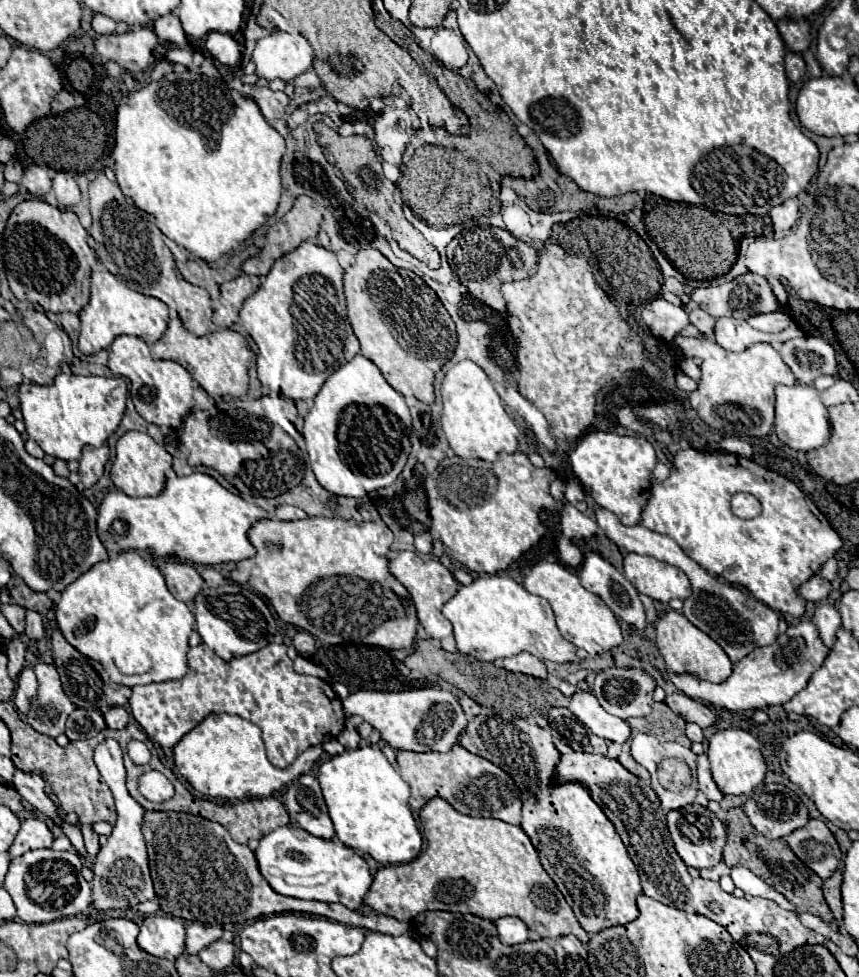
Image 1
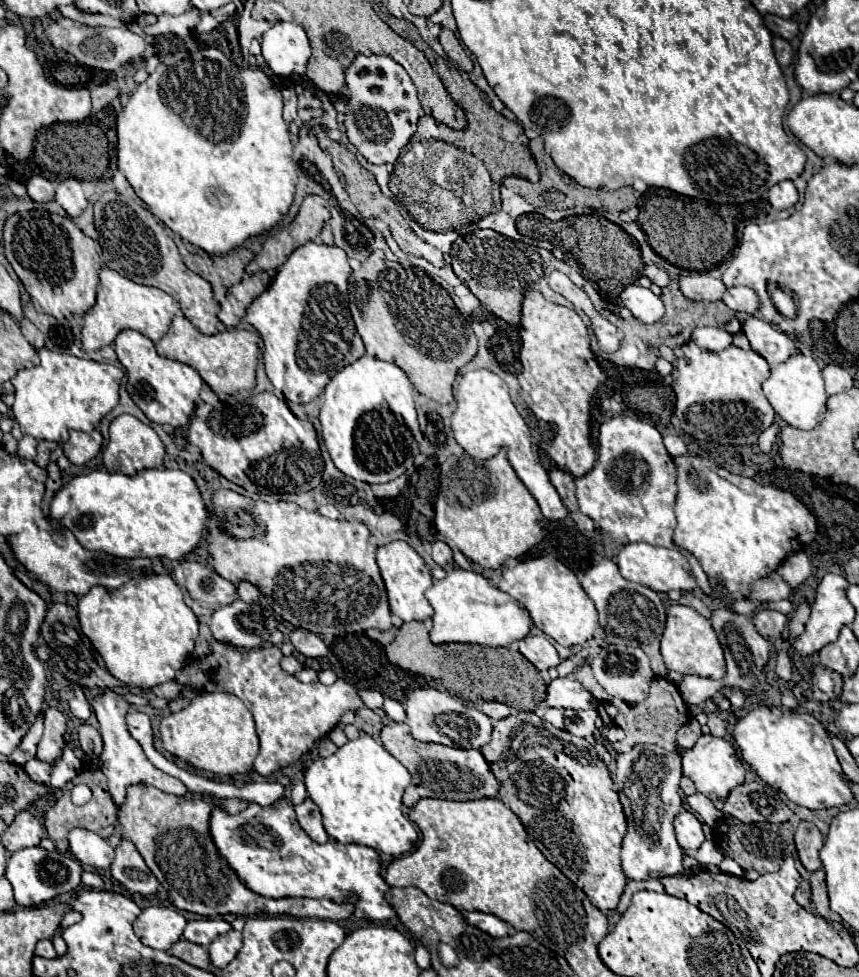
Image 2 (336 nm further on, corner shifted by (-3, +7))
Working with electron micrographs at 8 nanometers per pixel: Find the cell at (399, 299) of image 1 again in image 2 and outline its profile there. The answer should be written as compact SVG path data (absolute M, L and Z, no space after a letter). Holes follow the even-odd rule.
M373 251L371 257L361 265L361 269L353 271L349 277L349 311L353 315L355 327L363 339L365 347L367 347L367 355L399 365L421 395L425 395L437 403L443 403L443 405L453 403L453 393L451 393L453 381L457 377L457 371L475 357L477 337L469 329L469 339L465 339L465 343L461 341L461 337L465 335L463 333L465 323L459 321L459 315L455 311L451 297L439 283L435 283L423 271L421 273L413 271L413 275L409 277L407 271L399 263L387 261L383 251Z

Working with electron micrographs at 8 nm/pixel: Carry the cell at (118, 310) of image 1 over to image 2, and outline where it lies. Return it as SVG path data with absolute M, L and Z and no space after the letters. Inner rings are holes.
M101 269L101 271L99 271L99 277L101 277L101 283L99 283L99 291L97 291L97 303L95 303L95 307L93 307L93 309L91 309L91 311L89 311L89 313L87 313L87 315L85 315L85 325L83 325L83 333L81 333L81 343L83 343L83 349L85 349L85 353L87 353L87 357L89 359L92 359L92 360L100 362L100 363L111 363L112 357L116 357L115 360L118 361L117 355L116 355L114 349L111 347L111 343L113 343L113 341L115 341L115 337L117 337L117 335L119 335L119 333L121 333L121 331L123 331L123 329L133 329L133 331L139 331L139 333L143 333L143 335L145 335L145 337L149 337L149 339L151 339L151 341L153 341L153 343L157 343L157 341L159 341L159 339L161 339L161 337L163 337L163 335L165 335L165 333L167 333L167 329L169 329L169 325L171 325L171 319L173 319L173 317L175 317L175 313L177 313L177 309L179 309L179 303L177 303L177 301L175 301L175 299L173 299L173 297L171 297L171 295L167 295L167 293L165 293L165 291L161 291L161 289L157 289L157 287L147 287L147 285L139 285L139 283L133 283L133 281L129 281L129 279L125 279L125 277L121 277L121 275L119 275L119 273L117 273L117 271L111 271L111 269Z

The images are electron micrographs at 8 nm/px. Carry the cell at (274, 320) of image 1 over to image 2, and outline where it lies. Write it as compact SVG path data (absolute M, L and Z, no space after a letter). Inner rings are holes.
M307 243L289 255L289 259L279 267L271 287L251 303L245 315L245 319L259 331L265 343L263 361L267 377L271 379L273 387L281 391L287 399L297 397L299 403L287 400L286 403L295 416L298 411L301 416L302 411L306 412L307 418L313 423L318 433L324 463L325 457L331 457L323 444L319 421L320 407L315 407L315 402L337 371L365 355L365 345L349 313L349 273L351 267L343 249Z

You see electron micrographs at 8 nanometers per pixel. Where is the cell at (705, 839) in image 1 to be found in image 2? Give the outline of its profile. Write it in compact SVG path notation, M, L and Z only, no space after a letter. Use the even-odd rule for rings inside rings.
M681 811L681 813L675 817L673 825L675 825L677 843L679 843L685 851L693 853L693 851L697 851L699 845L705 841L705 835L703 835L703 829L701 829L701 821L699 821L693 813Z

